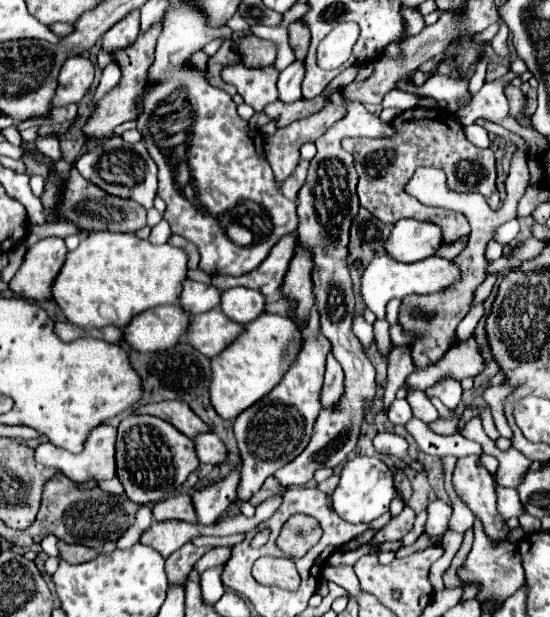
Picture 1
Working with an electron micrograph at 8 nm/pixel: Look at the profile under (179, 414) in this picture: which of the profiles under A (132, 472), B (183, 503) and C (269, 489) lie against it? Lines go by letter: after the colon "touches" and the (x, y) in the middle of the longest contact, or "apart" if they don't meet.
A: touches (165, 421)
B: apart
C: apart

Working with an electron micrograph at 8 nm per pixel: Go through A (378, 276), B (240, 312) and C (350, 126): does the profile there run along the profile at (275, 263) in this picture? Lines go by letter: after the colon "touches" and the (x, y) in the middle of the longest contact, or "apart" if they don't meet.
A: apart
B: touches (250, 288)
C: touches (297, 237)

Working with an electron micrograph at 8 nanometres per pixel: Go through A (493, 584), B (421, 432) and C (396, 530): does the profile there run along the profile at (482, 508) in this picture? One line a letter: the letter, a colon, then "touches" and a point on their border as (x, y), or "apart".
A: touches (486, 535)
B: touches (469, 454)
C: apart

